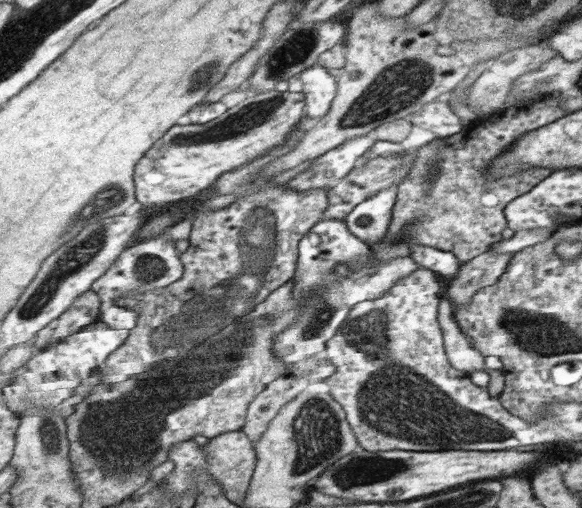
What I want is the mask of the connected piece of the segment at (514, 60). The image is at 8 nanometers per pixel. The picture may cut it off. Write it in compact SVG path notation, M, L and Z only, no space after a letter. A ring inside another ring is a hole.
M544 40L532 46L520 46L520 48L510 48L508 52L504 52L502 56L494 58L492 64L488 68L484 68L480 72L480 76L476 78L476 82L472 84L472 90L468 94L470 98L470 108L474 108L476 116L484 116L484 114L492 114L498 112L498 108L506 102L508 94L514 90L514 82L526 74L526 72L534 72L540 70L546 62L550 62L552 58L560 58L560 52L556 48L552 48L550 44L546 44Z

